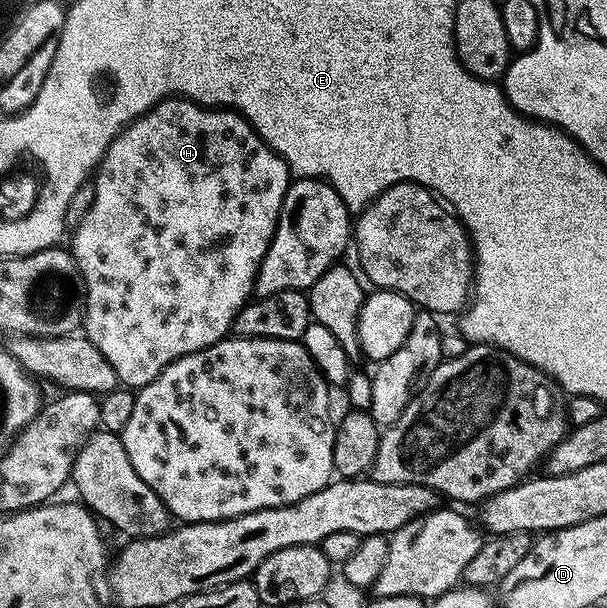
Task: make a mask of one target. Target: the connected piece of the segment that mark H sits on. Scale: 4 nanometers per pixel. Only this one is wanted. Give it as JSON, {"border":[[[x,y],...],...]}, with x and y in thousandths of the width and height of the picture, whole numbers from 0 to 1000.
{"border":[[[273,160],[244,179],[234,192],[206,207],[183,242],[176,242],[157,280],[155,332],[137,354],[135,363],[119,378],[117,414],[140,461],[138,553],[147,554],[150,564],[157,564],[157,571],[163,571],[163,579],[176,589],[176,597],[189,604],[189,617],[201,635],[219,643],[234,640],[282,597],[288,597],[288,590],[348,571],[356,561],[367,561],[379,553],[387,518],[407,500],[417,482],[417,467],[433,419],[440,419],[440,406],[450,391],[456,355],[478,296],[474,268],[422,219],[407,194],[369,176],[325,173],[306,160]]]}

